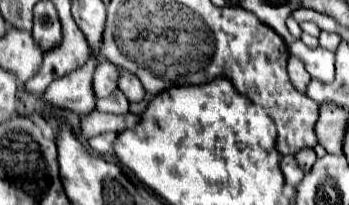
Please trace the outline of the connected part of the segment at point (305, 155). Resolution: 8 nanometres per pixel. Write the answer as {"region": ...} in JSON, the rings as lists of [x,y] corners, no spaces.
{"region":[[[302,149],[302,151],[298,151],[296,157],[298,157],[298,165],[302,165],[302,171],[308,171],[316,161],[314,149]]]}

